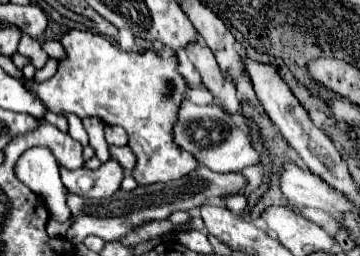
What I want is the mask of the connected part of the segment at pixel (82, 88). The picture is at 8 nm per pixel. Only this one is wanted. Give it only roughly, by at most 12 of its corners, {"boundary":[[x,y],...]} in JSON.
{"boundary":[[61,38],[53,78],[21,84],[55,114],[123,126],[141,186],[199,166],[171,136],[177,56]]}

